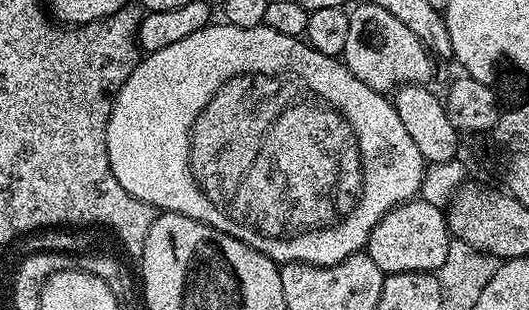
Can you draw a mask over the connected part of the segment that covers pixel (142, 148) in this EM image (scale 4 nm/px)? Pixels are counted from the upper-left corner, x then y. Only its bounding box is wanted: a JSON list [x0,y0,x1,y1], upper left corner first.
[106,21,426,267]

